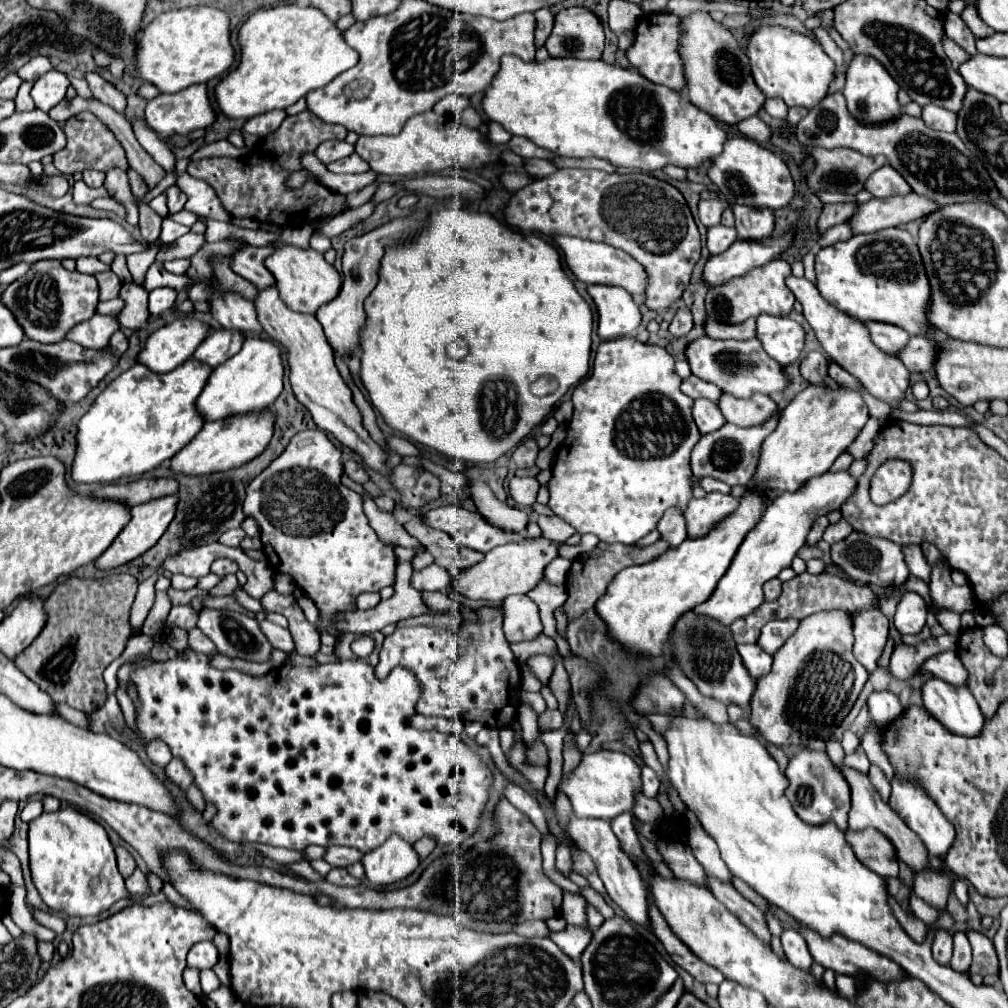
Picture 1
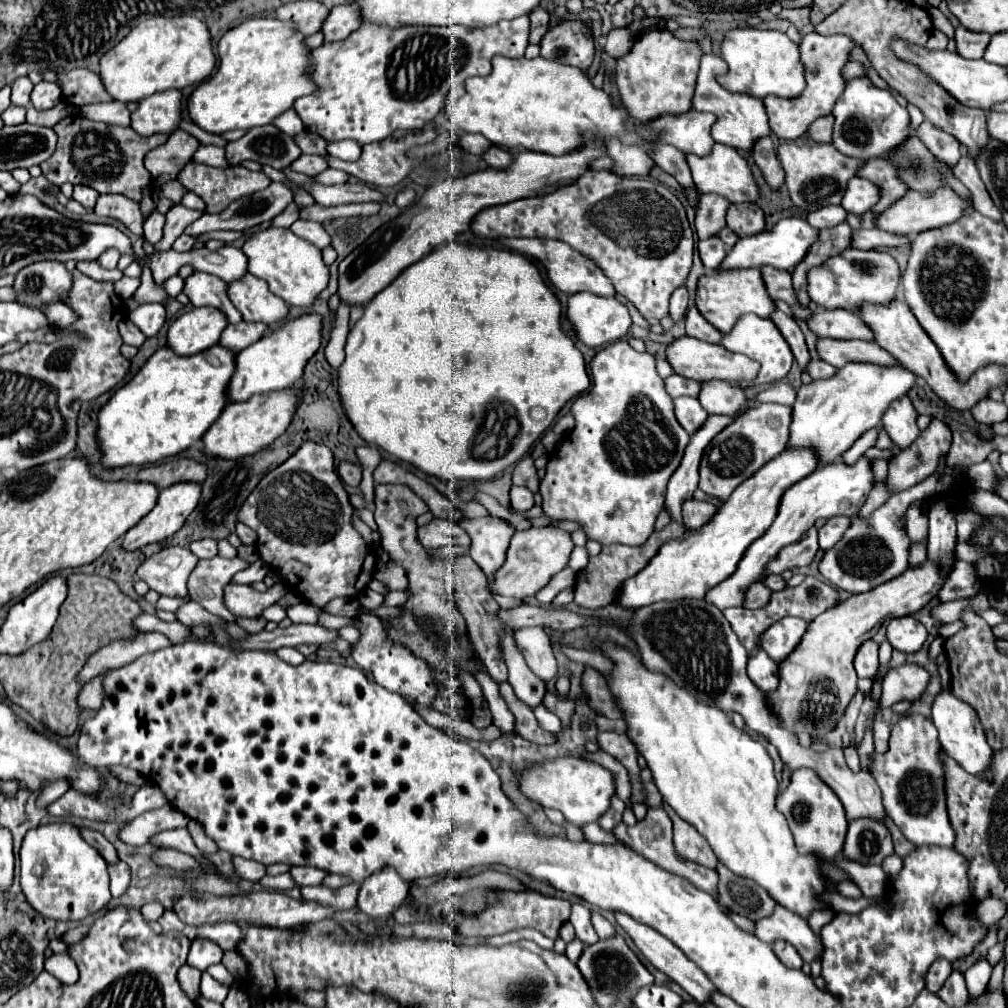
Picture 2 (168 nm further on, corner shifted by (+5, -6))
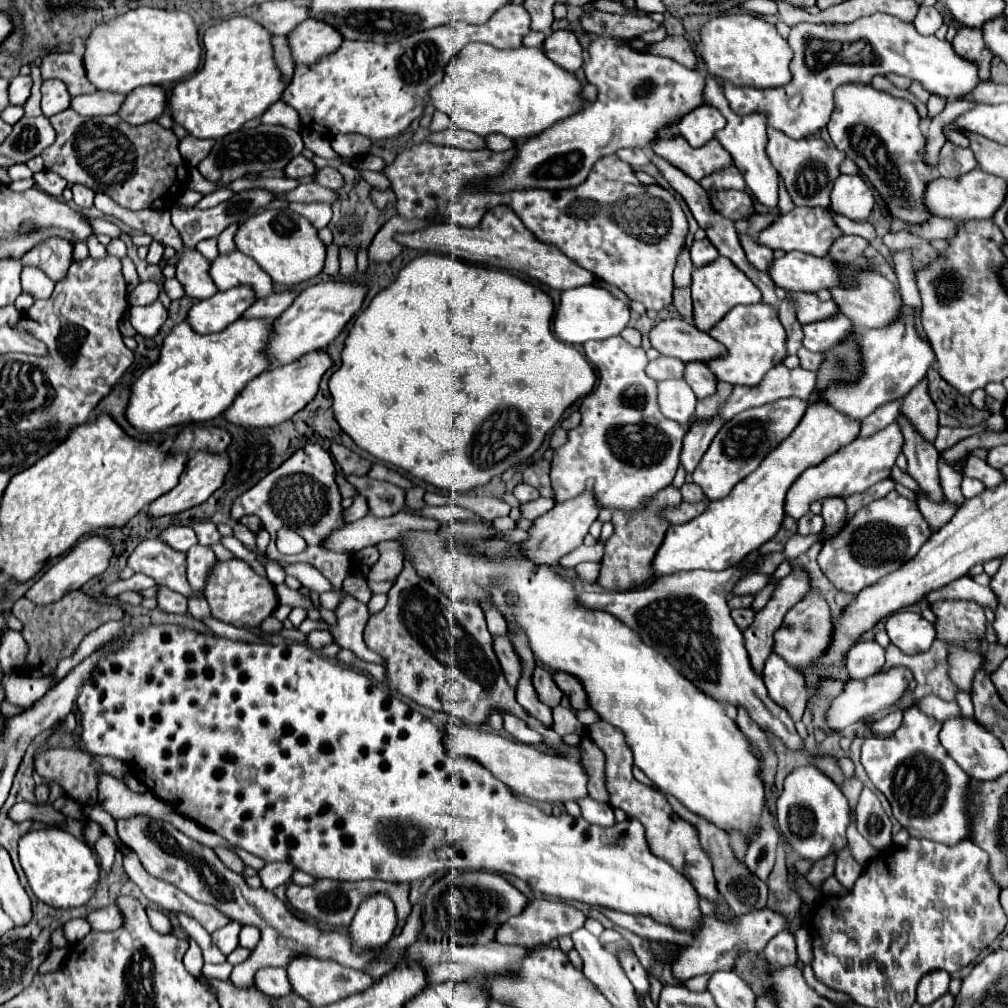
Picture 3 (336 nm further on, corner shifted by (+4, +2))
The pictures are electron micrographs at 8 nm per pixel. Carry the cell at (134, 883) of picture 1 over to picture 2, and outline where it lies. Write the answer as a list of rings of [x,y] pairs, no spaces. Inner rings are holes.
[[[124,862],[110,866],[110,890],[114,898],[120,898],[130,886],[130,868]]]

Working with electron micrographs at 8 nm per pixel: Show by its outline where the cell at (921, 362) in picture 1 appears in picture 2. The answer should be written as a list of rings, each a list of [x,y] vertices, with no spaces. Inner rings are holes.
[[[820,338],[818,354],[824,362],[836,368],[842,368],[848,362],[864,362],[876,366],[902,366],[892,354],[888,354],[888,350],[880,348],[876,342],[866,342],[866,340]]]

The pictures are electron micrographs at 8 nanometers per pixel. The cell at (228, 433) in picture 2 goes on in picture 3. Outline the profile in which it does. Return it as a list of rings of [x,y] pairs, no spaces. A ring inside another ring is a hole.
[[[315,350],[303,354],[303,358],[273,368],[269,372],[263,372],[255,376],[247,388],[235,398],[231,408],[225,412],[225,418],[233,424],[245,426],[245,428],[267,428],[267,426],[277,426],[285,420],[289,420],[293,414],[297,414],[301,408],[305,408],[313,396],[319,390],[321,376],[333,366],[333,360],[325,350]]]

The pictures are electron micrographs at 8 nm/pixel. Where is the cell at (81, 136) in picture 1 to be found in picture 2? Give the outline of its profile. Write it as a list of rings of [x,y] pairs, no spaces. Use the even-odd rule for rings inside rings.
[[[68,116],[54,126],[58,134],[58,148],[56,152],[40,164],[42,174],[56,186],[64,182],[72,184],[86,184],[100,194],[126,194],[132,200],[140,200],[142,188],[152,182],[150,172],[144,168],[146,144],[148,152],[168,140],[168,134],[154,134],[154,136],[140,136],[132,128],[110,126],[102,122],[92,122],[84,116]]]

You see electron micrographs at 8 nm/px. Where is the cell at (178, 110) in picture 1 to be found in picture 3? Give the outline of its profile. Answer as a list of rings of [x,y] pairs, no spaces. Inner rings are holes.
[[[145,86],[135,88],[131,94],[127,94],[117,114],[127,124],[137,126],[143,122],[153,122],[159,114],[163,114],[163,110],[165,110],[165,90],[161,86]]]

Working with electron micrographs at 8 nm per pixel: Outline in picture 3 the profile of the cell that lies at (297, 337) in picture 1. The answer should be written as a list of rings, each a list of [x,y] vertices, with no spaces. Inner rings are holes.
[[[239,250],[229,254],[219,254],[209,268],[209,276],[219,290],[227,290],[229,286],[249,284],[257,292],[257,298],[265,298],[273,292],[271,278],[259,268],[253,258],[247,258]]]

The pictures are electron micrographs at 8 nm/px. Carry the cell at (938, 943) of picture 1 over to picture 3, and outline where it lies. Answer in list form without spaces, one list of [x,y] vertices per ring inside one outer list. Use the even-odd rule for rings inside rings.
[[[941,970],[925,974],[919,982],[919,988],[917,988],[917,1002],[921,1006],[933,1004],[937,998],[941,998],[947,992],[949,980],[951,980],[949,974],[943,974]]]

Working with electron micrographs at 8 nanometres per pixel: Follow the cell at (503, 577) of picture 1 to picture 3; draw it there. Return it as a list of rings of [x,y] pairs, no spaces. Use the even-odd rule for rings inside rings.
[[[587,486],[585,492],[581,492],[577,498],[565,500],[565,502],[557,502],[547,514],[543,514],[541,518],[535,520],[533,528],[529,530],[529,540],[523,546],[525,554],[533,560],[533,562],[547,562],[547,564],[557,564],[561,560],[561,556],[569,554],[571,550],[575,550],[577,546],[583,544],[583,538],[587,536],[591,524],[597,520],[599,516],[599,502],[595,500],[595,494],[591,490],[591,486]]]

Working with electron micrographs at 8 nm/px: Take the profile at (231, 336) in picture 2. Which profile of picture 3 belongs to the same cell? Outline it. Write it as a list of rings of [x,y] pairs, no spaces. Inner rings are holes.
[[[283,290],[283,292],[273,292],[265,298],[259,298],[247,312],[245,318],[277,318],[281,316],[293,300],[299,296],[295,290]]]

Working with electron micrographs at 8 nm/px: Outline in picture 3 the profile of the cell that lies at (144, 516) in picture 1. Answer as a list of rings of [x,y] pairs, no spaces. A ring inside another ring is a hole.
[[[199,450],[199,452],[193,452],[181,478],[179,478],[179,484],[169,490],[167,494],[159,496],[151,508],[149,508],[149,514],[151,516],[165,516],[165,514],[177,514],[177,512],[183,512],[187,508],[193,508],[197,504],[203,504],[225,480],[227,472],[231,468],[231,462],[229,462],[229,456],[227,454],[213,454],[213,452],[205,452],[205,450]]]

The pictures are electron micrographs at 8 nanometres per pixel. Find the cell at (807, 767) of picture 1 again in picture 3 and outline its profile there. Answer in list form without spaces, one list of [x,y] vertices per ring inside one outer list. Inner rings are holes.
[[[801,766],[795,768],[787,778],[783,792],[777,800],[777,820],[779,830],[791,850],[803,858],[817,862],[831,852],[839,852],[847,846],[845,830],[851,822],[849,818],[849,802],[831,778],[827,778],[815,766]]]

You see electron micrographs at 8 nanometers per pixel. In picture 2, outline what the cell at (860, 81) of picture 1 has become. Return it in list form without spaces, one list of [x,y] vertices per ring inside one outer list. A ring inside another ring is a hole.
[[[868,84],[866,88],[846,88],[832,110],[836,122],[834,122],[834,146],[852,158],[880,158],[890,150],[892,146],[898,146],[898,142],[904,142],[910,134],[908,124],[910,116],[906,108],[902,108],[888,90],[876,88],[874,84]]]

